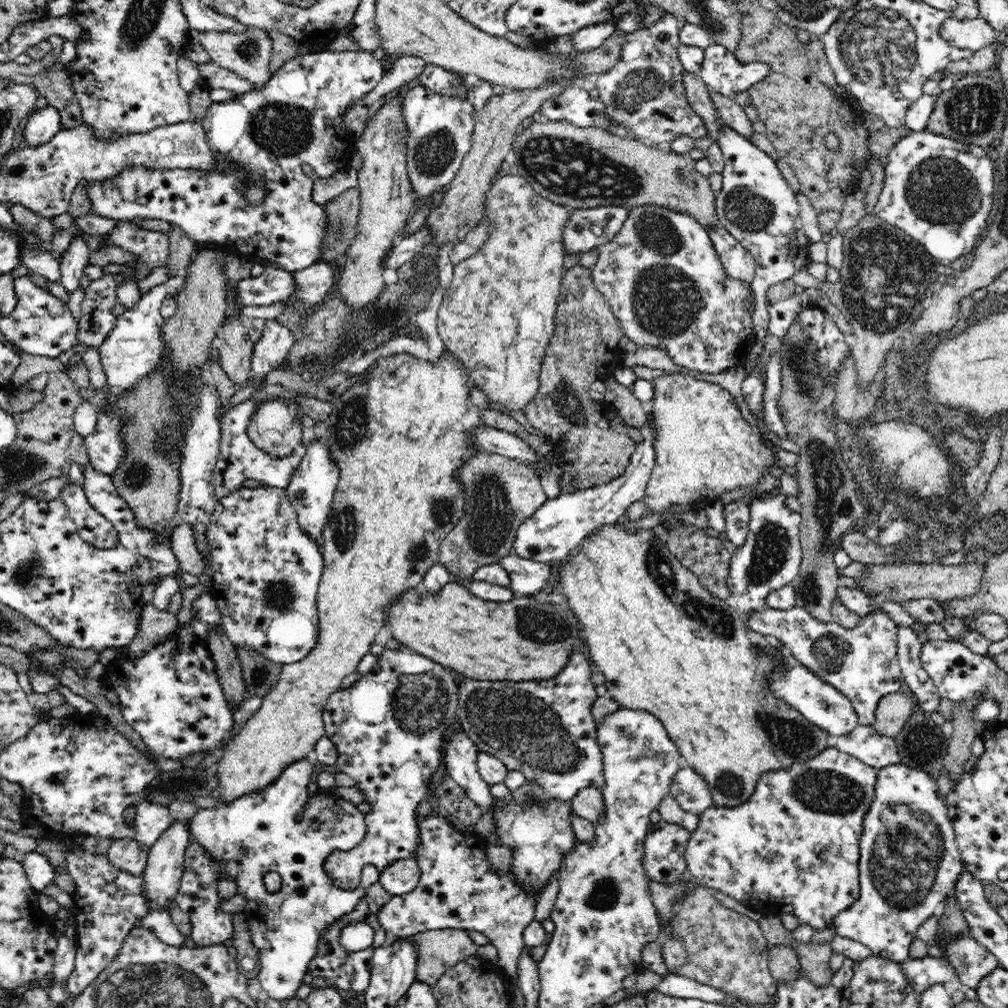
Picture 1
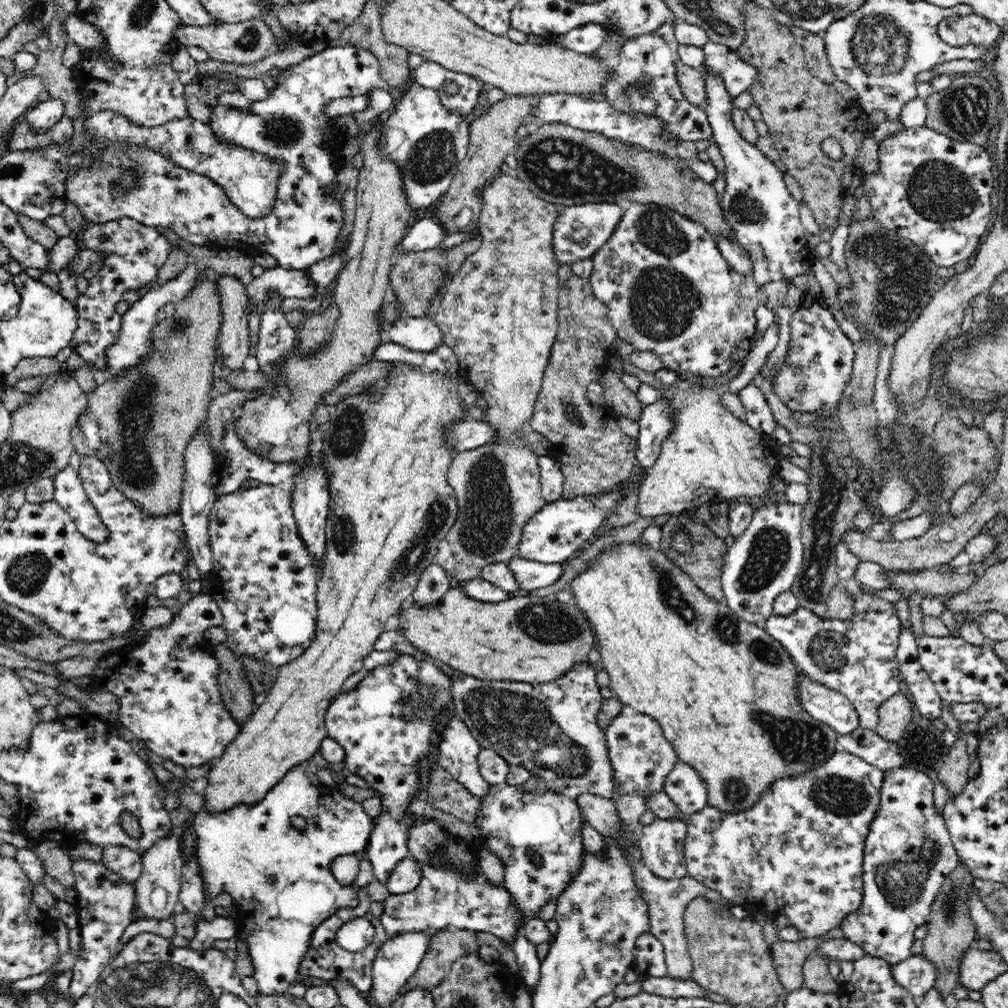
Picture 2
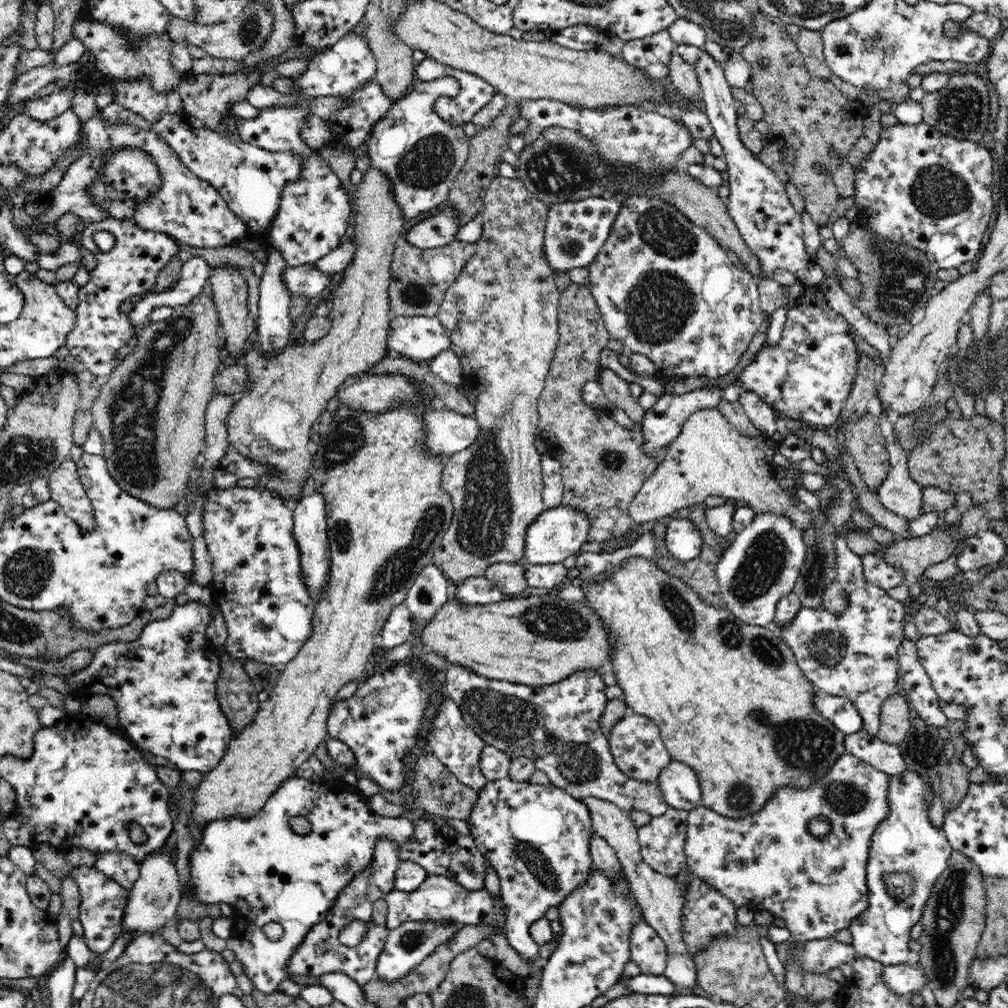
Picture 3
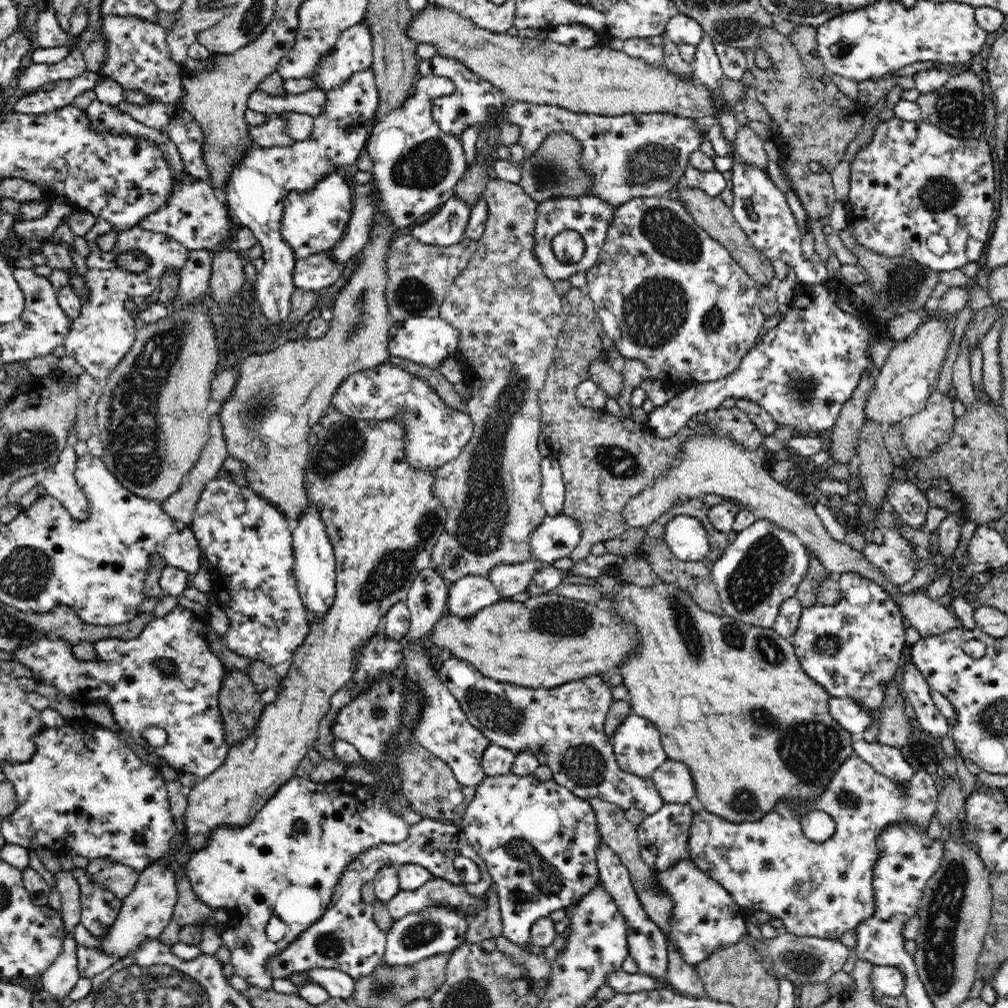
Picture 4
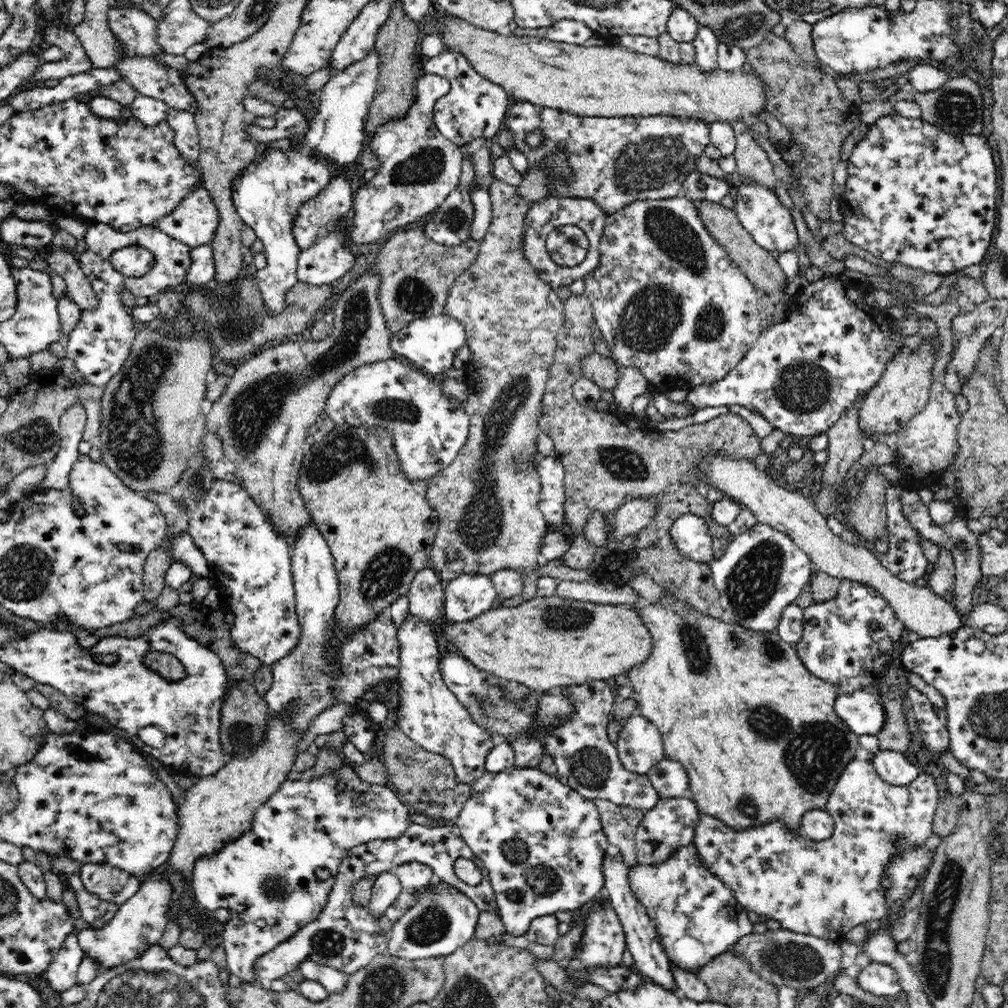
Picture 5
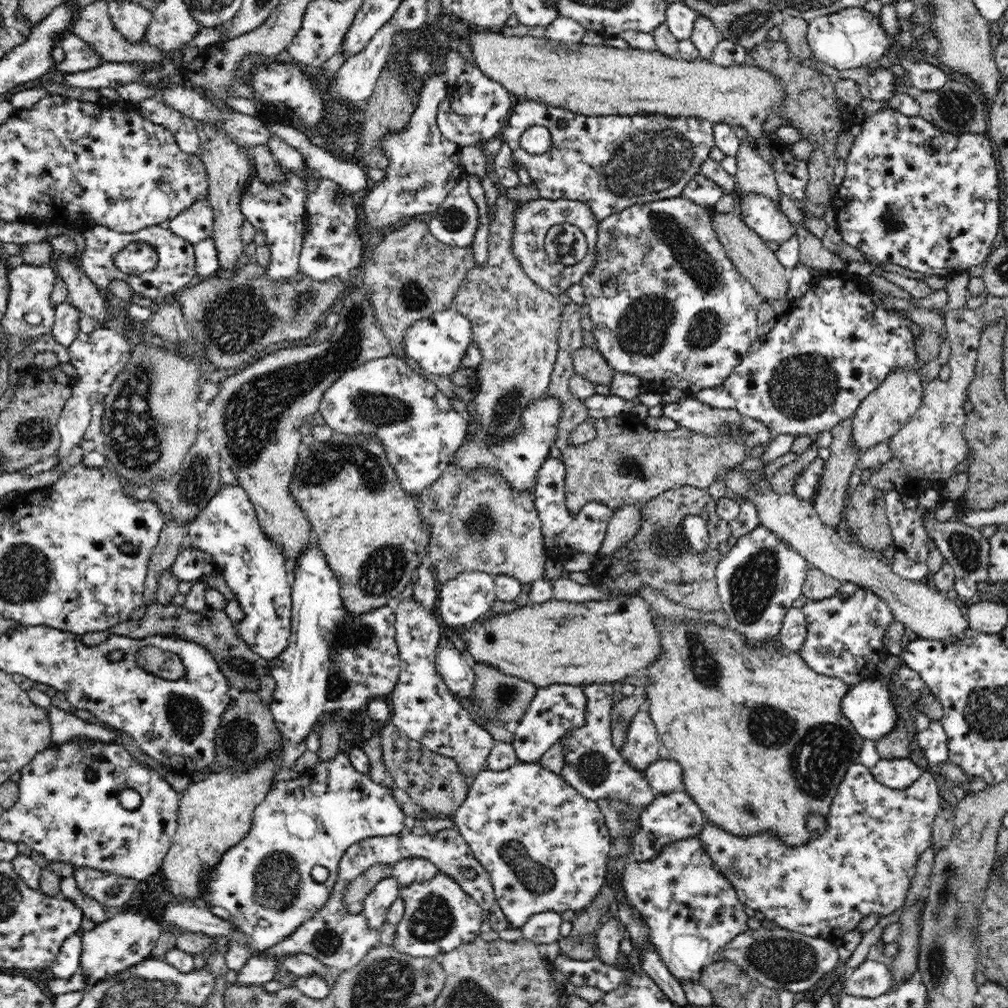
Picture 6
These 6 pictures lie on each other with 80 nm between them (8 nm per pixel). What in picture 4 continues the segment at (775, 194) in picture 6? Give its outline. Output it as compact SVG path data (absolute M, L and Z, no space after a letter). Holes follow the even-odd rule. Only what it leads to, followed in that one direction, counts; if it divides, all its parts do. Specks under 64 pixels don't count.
M740 126L734 140L736 155L742 163L748 163L756 169L767 172L767 144L766 139L758 137L758 133L750 126Z

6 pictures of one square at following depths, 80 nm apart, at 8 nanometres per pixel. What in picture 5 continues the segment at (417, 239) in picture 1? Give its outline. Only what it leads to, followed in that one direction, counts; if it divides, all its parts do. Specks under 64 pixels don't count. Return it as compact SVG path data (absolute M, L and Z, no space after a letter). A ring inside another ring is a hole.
M464 154L463 157L458 186L421 225L427 238L438 244L454 246L471 238L470 231L475 215L469 186L474 182L474 165L468 155Z

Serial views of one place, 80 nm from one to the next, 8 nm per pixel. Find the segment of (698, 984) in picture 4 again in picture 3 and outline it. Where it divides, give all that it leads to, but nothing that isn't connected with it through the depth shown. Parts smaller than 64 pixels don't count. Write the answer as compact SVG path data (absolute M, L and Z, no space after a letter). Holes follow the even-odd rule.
M596 797L581 798L581 801L588 807L595 832L615 850L629 882L631 894L635 897L643 913L644 921L664 941L668 958L667 968L663 975L677 987L690 990L692 993L699 992L696 966L683 938L683 909L687 902L687 892L683 890L680 881L673 877L665 877L643 861L637 827L630 819L629 811L622 810L613 802Z

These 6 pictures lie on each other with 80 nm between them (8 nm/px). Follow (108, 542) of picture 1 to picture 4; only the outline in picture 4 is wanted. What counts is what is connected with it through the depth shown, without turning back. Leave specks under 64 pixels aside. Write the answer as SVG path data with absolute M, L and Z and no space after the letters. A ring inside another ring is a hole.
M75 420L65 450L60 454L58 462L52 466L53 468L40 475L40 484L48 495L63 504L72 518L82 522L89 516L89 504L75 478L76 462L78 460L74 448L76 442L78 442L78 437L76 437Z

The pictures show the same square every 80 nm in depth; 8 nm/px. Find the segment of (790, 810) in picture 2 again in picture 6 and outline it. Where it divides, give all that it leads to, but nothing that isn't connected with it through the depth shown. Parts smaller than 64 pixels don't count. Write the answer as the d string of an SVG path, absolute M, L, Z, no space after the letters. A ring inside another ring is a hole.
M858 761L848 767L832 799L826 832L803 845L786 845L772 831L738 837L708 821L697 837L716 870L734 887L742 905L766 915L766 919L774 921L779 928L838 943L864 918L871 915L886 917L903 908L911 887L910 880L916 874L916 861L930 847L932 825L942 809L938 790L935 777L929 772L922 772L908 788L888 788L876 781L871 768Z

